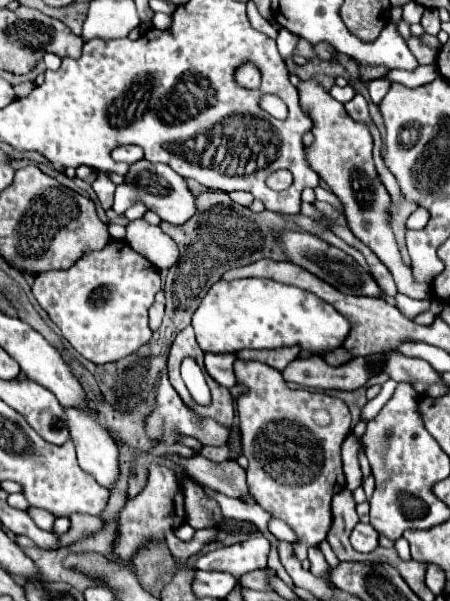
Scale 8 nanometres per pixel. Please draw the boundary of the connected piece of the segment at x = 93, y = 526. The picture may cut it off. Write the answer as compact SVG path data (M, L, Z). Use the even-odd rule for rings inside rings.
M71 515L69 519L71 522L69 531L59 536L61 547L77 543L79 539L89 537L89 535L105 529L105 525L107 525L107 521L103 517L93 517L93 515Z

